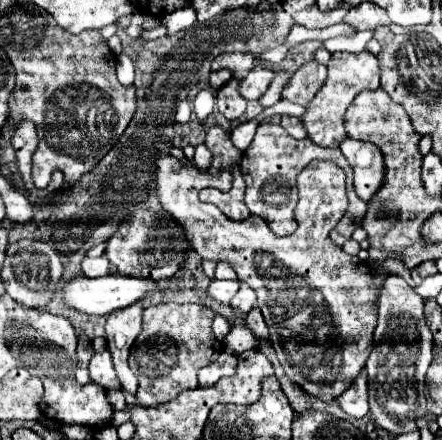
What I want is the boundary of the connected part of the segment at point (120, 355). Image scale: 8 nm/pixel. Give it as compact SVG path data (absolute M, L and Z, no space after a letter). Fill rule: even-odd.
M140 303L114 311L112 315L108 315L108 321L104 325L106 329L104 339L106 339L106 347L114 361L114 369L118 373L122 387L132 395L138 389L138 381L128 367L128 355L134 345L134 339L140 335L140 327L142 327L142 305Z

